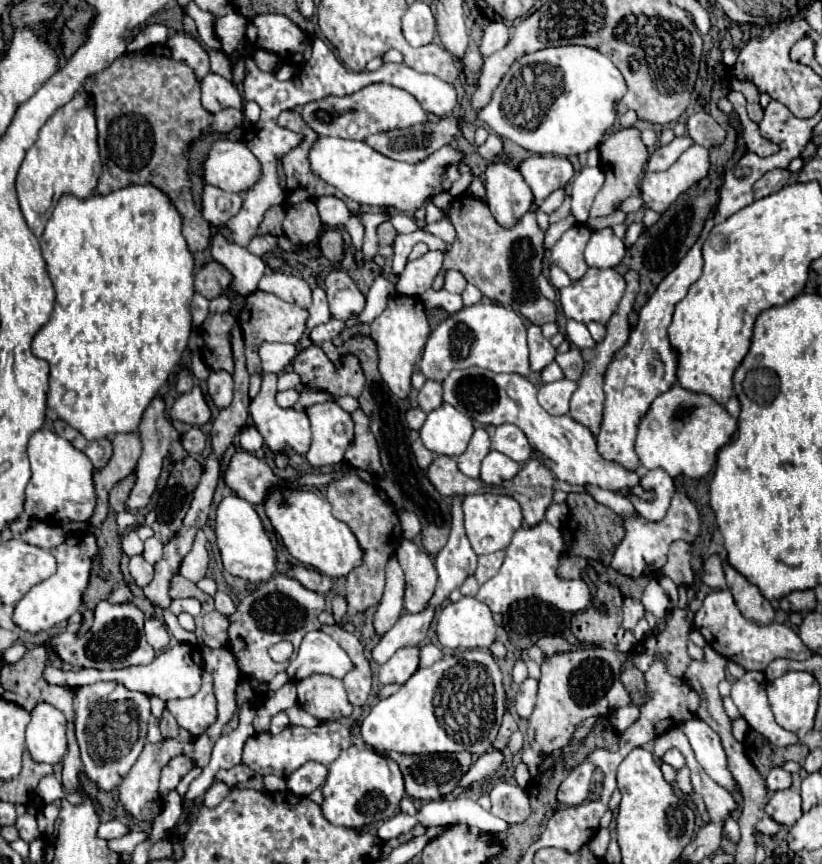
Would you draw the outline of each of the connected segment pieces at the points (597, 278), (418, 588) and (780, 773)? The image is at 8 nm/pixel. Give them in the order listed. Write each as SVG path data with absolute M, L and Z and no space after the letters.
M588 269L582 279L574 281L570 287L560 289L560 303L566 317L570 319L576 319L580 323L590 323L590 321L606 323L616 311L618 301L624 295L624 289L626 289L624 277L616 269Z
M402 541L396 549L398 561L406 575L406 591L404 591L404 607L410 613L420 613L428 607L428 601L434 595L436 587L436 567L432 557L416 547L412 541Z
M774 767L766 777L766 787L770 793L774 793L778 789L788 789L790 785L792 785L792 775L788 771L784 771L782 767Z

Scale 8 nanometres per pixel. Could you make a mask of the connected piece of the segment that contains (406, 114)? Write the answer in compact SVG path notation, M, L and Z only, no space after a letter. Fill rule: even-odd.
M372 83L352 95L324 97L320 101L306 103L300 115L306 121L306 125L314 129L318 135L332 135L332 137L356 139L356 141L364 141L368 135L374 135L380 131L412 127L416 123L428 121L426 111L410 93L388 83Z

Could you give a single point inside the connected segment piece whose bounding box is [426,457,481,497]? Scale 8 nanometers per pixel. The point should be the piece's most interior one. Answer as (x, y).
(443, 474)

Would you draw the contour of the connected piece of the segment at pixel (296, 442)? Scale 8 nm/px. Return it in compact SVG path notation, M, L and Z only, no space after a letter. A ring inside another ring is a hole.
M268 373L264 375L262 381L262 389L260 393L250 401L250 415L254 419L256 429L260 431L260 435L264 437L268 449L272 453L282 453L286 449L292 449L298 455L306 455L310 449L310 421L308 415L304 411L294 411L294 409L282 409L276 405L274 395L276 395L276 373Z

